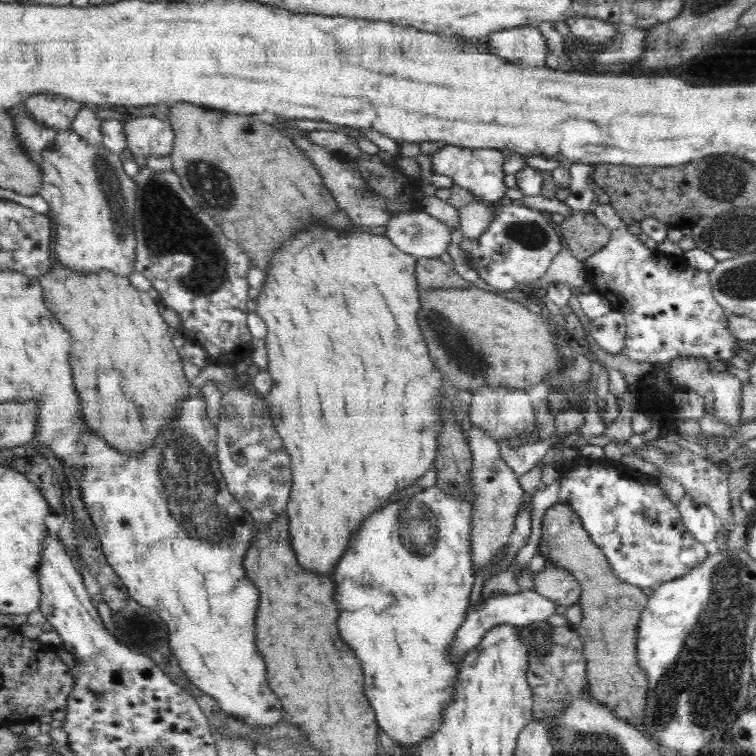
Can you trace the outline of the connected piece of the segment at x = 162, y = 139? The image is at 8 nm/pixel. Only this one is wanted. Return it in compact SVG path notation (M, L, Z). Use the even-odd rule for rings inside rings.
M153 114L142 117L130 117L123 124L128 150L147 160L150 156L171 156L175 134L168 119L157 118Z

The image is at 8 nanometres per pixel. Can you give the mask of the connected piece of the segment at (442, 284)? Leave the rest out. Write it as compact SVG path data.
M439 257L417 258L415 277L419 287L425 290L474 288L458 275L453 264L444 263Z

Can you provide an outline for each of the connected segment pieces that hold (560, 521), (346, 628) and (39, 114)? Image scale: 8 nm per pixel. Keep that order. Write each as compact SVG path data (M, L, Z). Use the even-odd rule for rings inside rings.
M557 501L546 510L542 520L541 543L537 550L546 557L547 563L570 571L580 585L583 619L576 631L583 641L592 696L615 712L615 716L628 720L645 734L642 719L649 683L648 675L640 670L640 664L637 663L637 624L649 596L642 588L629 585L615 575L603 550L584 530L570 504Z
M426 487L420 494L414 494L412 500L402 500L402 502L392 502L380 512L372 514L362 528L350 538L350 546L346 554L336 564L332 579L335 582L334 602L340 611L337 627L339 628L340 639L352 648L357 660L361 662L361 669L364 675L364 691L367 700L370 701L375 710L375 717L379 727L393 740L396 748L400 752L403 749L412 750L419 748L424 742L424 738L436 730L440 724L441 714L444 706L453 700L453 682L456 681L457 668L462 659L453 661L449 658L456 632L462 627L466 618L468 604L470 604L470 592L474 584L474 565L472 565L472 549L470 549L470 536L472 536L472 502L464 500L462 496L454 493L444 492L438 487Z
M38 92L27 98L25 110L42 124L56 129L70 129L82 103L52 92Z

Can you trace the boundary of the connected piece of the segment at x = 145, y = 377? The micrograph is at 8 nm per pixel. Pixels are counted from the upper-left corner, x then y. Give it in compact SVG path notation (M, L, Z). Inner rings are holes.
M58 262L41 276L39 282L44 302L72 338L68 364L72 367L73 386L80 397L87 426L99 433L112 448L140 456L140 452L160 436L163 427L170 424L172 412L176 413L179 402L195 394L184 372L182 357L172 345L169 326L158 312L158 303L148 293L132 287L128 277L116 276L106 268L86 273Z

